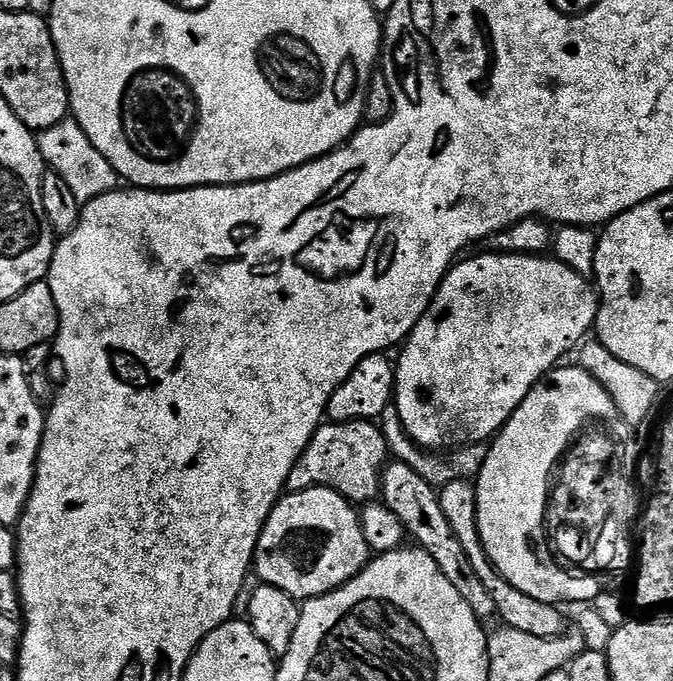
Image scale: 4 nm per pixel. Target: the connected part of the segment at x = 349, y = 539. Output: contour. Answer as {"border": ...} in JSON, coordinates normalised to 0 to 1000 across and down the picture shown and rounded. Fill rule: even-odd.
{"border":[[[462,717],[447,722],[428,722],[416,730],[383,790],[377,840],[391,856],[413,860],[413,866],[425,866],[425,872],[435,875],[441,884],[450,884],[464,881],[468,875],[483,875],[520,855],[554,816],[554,811],[544,802],[535,755],[523,736],[489,717]]]}

